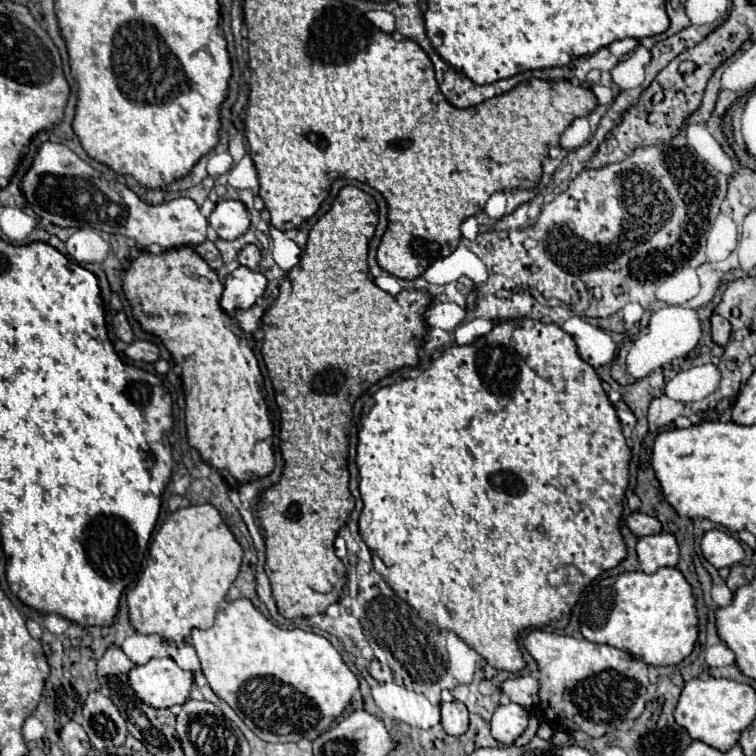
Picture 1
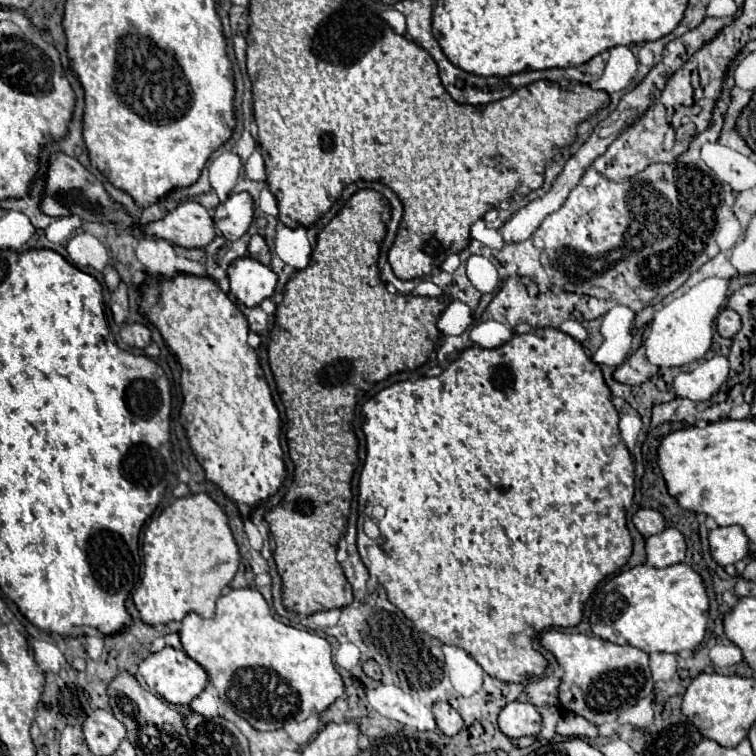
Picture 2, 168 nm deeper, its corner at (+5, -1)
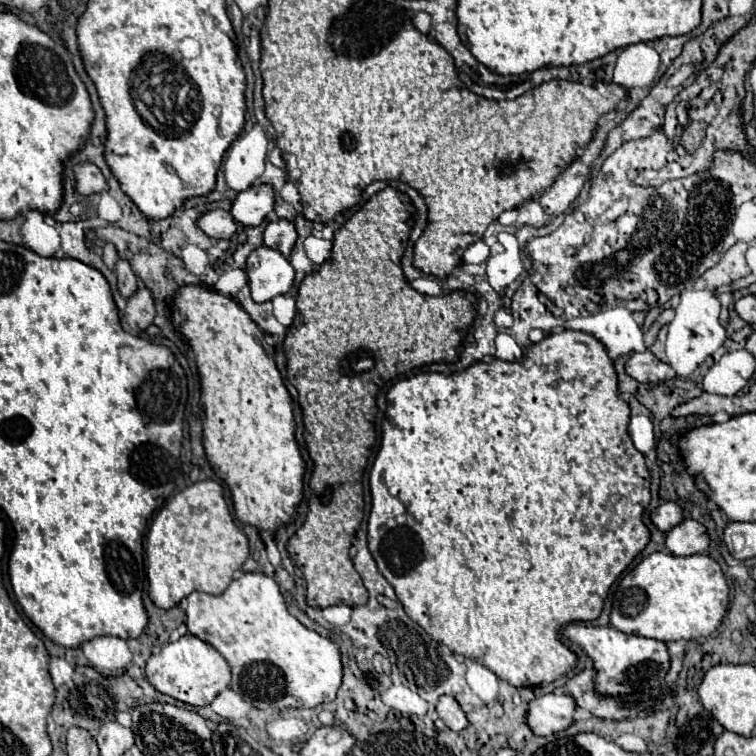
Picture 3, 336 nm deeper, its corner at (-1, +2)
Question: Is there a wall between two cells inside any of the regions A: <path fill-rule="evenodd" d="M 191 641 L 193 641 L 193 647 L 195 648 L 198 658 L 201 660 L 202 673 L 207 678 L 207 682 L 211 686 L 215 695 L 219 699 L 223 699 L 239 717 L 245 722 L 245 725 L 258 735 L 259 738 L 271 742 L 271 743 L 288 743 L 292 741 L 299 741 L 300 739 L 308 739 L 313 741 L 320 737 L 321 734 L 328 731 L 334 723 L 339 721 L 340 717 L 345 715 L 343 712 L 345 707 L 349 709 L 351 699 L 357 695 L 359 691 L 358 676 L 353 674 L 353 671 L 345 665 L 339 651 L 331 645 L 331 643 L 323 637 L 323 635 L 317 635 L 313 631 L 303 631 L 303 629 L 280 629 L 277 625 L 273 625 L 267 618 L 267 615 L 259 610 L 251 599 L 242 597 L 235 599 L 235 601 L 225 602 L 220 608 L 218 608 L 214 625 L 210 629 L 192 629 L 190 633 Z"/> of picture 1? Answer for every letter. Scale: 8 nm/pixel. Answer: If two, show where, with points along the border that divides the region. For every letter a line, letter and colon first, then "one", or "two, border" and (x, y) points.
A: one

